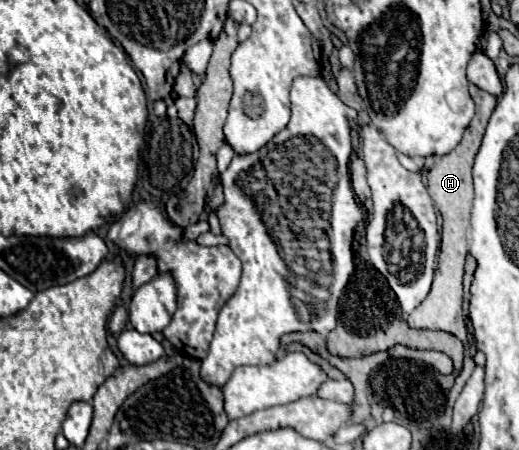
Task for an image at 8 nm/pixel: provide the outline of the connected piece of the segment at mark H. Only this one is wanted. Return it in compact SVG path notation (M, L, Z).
M469 85L469 93L471 93L471 97L477 105L477 113L475 113L471 125L467 127L467 131L463 135L463 141L449 155L431 159L431 167L427 167L427 173L425 173L427 191L433 197L435 207L439 209L439 213L443 217L441 253L439 253L439 259L437 259L437 271L435 271L435 279L433 279L433 285L431 285L431 291L429 291L427 299L407 317L407 323L415 329L447 331L447 333L457 335L463 343L467 343L466 315L463 309L463 276L465 257L467 257L469 211L471 211L471 203L473 203L471 169L473 169L475 155L481 147L481 139L483 139L487 121L489 121L491 113L495 111L495 105L497 105L497 99L491 93L487 93L487 91L483 91L475 85Z

